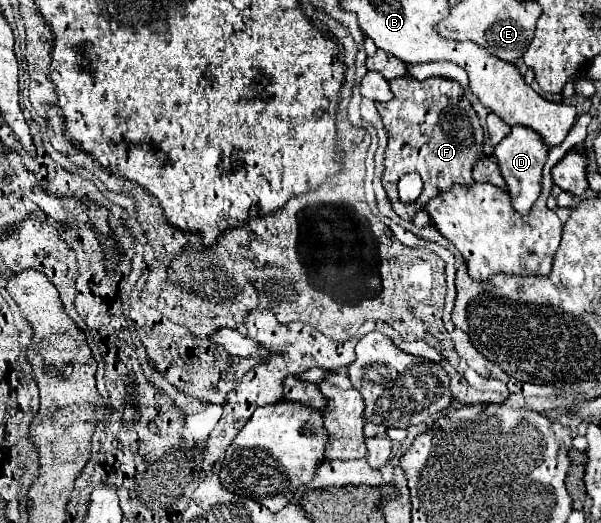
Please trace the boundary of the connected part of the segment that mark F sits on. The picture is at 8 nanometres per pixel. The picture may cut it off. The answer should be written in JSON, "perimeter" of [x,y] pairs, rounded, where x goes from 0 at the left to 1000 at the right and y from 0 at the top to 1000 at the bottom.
{"perimeter":[[[659,147],[649,155],[649,174],[656,182],[652,193],[626,197],[646,254],[636,354],[656,407],[666,419],[682,423],[696,403],[696,392],[662,388],[662,369],[656,369],[662,338],[669,338],[669,331],[699,331],[705,346],[702,384],[715,384],[715,377],[749,361],[755,350],[785,354],[785,319],[805,300],[805,250],[775,174],[755,151],[715,147],[709,155],[682,155],[682,147]]]}

